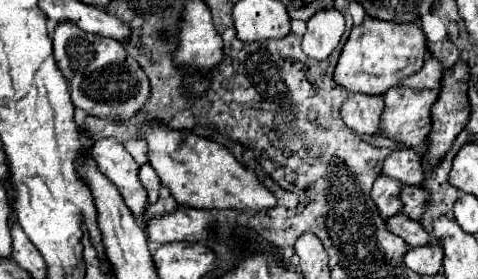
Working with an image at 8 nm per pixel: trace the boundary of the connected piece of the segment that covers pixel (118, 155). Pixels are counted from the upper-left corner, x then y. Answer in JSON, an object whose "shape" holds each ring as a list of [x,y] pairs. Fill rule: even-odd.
{"shape":[[[103,138],[103,140],[99,140],[99,142],[93,144],[91,156],[93,156],[93,160],[97,162],[97,168],[103,172],[103,176],[109,178],[109,180],[117,186],[119,194],[123,196],[125,204],[129,206],[129,210],[131,210],[133,214],[143,214],[143,210],[145,210],[145,206],[147,206],[147,194],[149,194],[149,202],[151,202],[151,204],[157,202],[157,198],[159,198],[159,188],[161,188],[161,182],[159,182],[157,172],[155,172],[149,164],[143,164],[143,166],[141,166],[141,172],[139,172],[139,164],[133,160],[133,156],[125,150],[125,146],[123,146],[121,142],[117,142],[115,138]]]}

